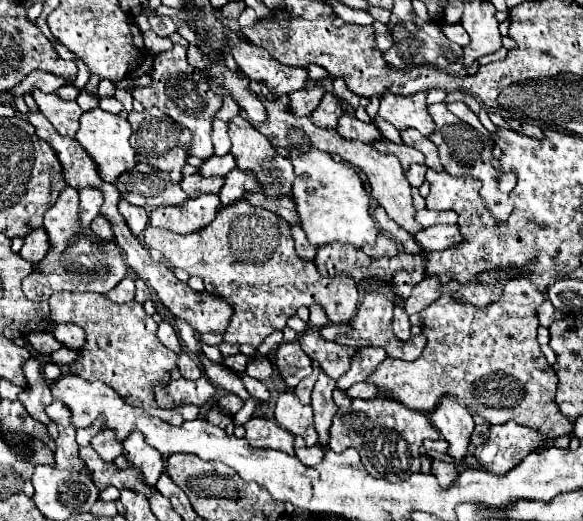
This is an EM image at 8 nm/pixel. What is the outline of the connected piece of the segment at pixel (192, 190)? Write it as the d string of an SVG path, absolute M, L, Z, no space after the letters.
M193 174L183 178L181 188L187 192L189 198L197 198L201 194L219 194L219 190L223 188L223 178L221 176L205 178L201 174Z

